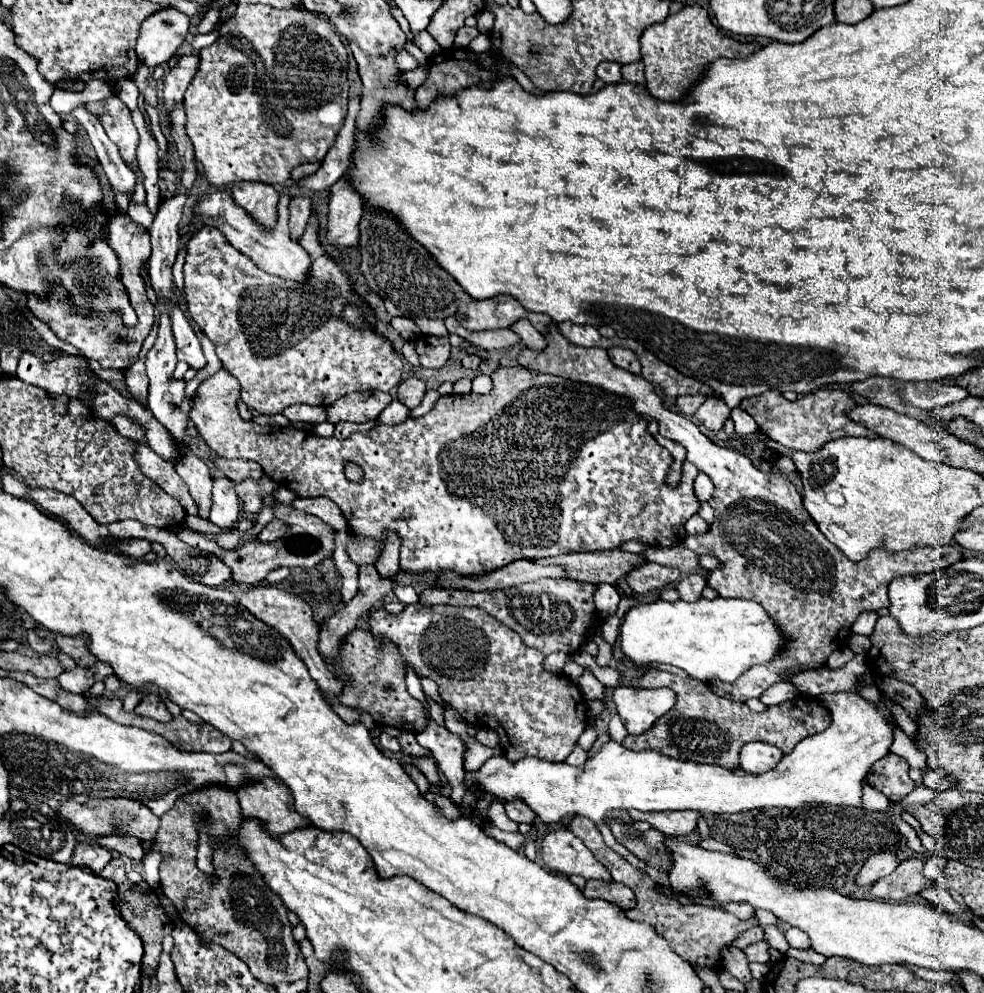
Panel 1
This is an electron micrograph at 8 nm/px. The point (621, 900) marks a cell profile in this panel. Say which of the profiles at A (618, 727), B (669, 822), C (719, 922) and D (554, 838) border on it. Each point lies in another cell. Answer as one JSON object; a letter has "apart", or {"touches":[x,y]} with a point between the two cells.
{"A":"apart","B":"apart","C":{"touches":[630,890]},"D":{"touches":[599,879]}}

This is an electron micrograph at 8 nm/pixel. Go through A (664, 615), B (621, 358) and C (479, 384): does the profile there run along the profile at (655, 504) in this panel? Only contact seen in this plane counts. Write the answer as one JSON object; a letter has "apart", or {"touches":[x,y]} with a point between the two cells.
{"A":"apart","B":"apart","C":{"touches":[486,393]}}

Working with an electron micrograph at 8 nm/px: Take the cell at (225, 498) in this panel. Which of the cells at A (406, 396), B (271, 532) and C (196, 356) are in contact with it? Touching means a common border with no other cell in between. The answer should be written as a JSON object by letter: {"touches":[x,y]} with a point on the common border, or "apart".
{"A":"apart","B":"apart","C":"apart"}

